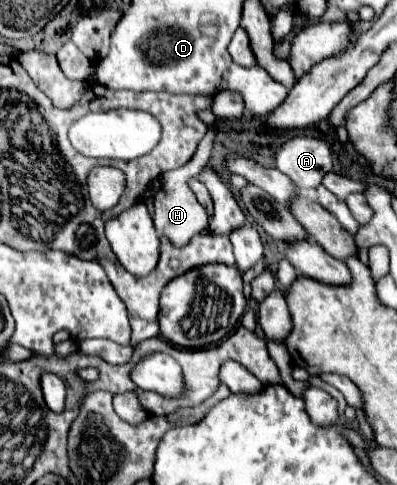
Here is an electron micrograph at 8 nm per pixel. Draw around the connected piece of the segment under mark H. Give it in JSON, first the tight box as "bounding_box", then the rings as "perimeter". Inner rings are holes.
{"bounding_box":[153,124,217,246],"perimeter":[[[213,124],[209,128],[209,132],[203,136],[203,140],[199,142],[197,146],[197,152],[193,154],[193,158],[183,166],[183,168],[177,168],[177,170],[171,170],[171,172],[165,172],[161,178],[163,178],[163,184],[161,184],[161,190],[155,194],[155,212],[153,212],[153,222],[155,222],[155,228],[161,236],[169,238],[175,246],[185,246],[195,234],[203,232],[207,228],[207,212],[205,208],[197,202],[195,194],[189,190],[189,184],[187,180],[197,176],[197,172],[201,172],[205,168],[205,164],[209,162],[209,156],[211,156],[211,148],[213,148],[213,142],[215,142],[215,136],[217,136],[217,124]]]}

